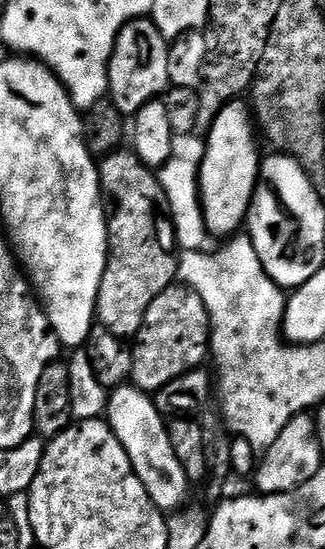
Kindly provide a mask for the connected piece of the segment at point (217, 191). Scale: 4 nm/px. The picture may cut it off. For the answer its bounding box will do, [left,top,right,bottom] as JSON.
[199,99,259,238]

